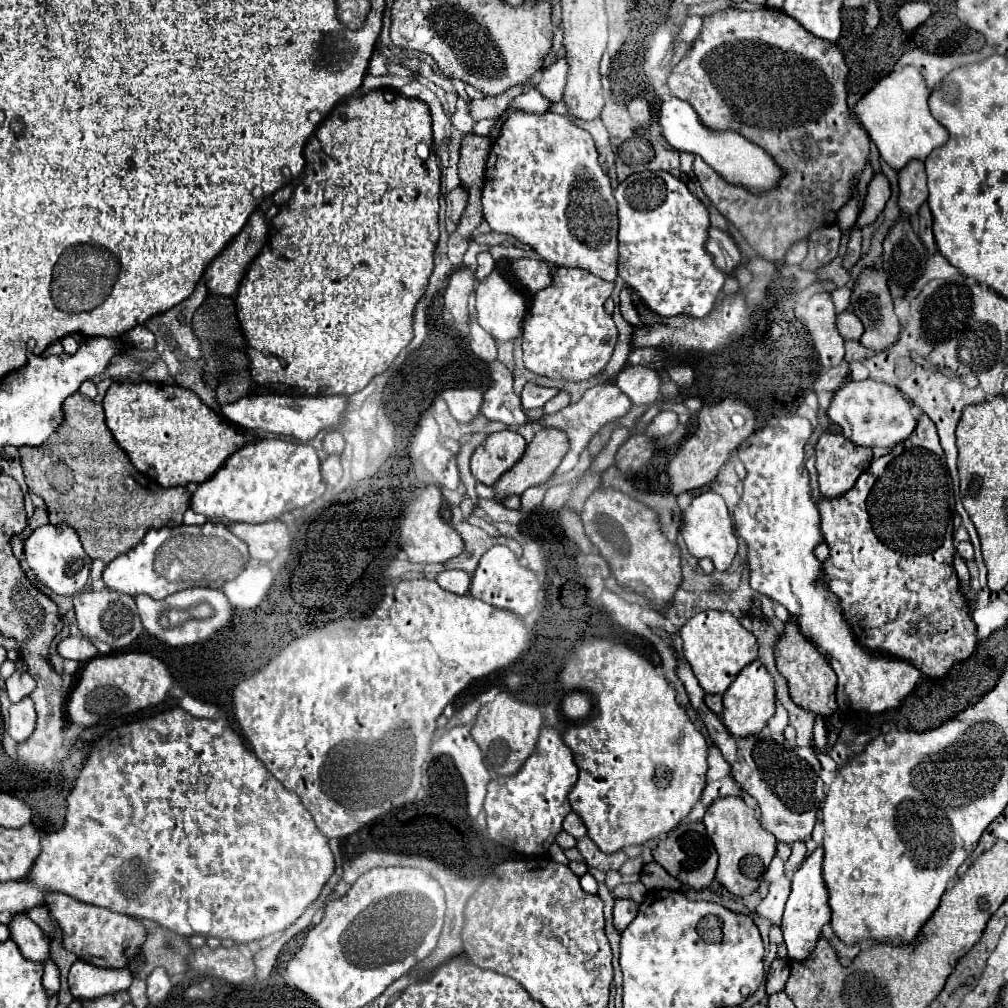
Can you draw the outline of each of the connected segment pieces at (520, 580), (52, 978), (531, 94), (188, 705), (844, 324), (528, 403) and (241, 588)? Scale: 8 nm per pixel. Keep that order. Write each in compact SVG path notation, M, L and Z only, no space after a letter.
M492 546L482 558L480 564L472 576L472 588L470 594L476 596L478 600L492 604L496 608L510 610L518 616L530 614L536 604L538 604L538 592L540 592L540 582L538 576L520 564L520 558L508 548L508 546Z
M52 958L44 960L44 978L42 978L42 984L44 984L44 988L50 994L56 994L58 988L60 988L60 970L58 970L58 966L56 966L56 962Z
M528 88L524 94L520 94L520 96L516 96L510 104L508 104L508 108L500 114L500 118L498 118L498 122L494 124L494 128L490 130L490 134L488 134L488 138L490 138L490 142L494 142L498 136L500 136L500 130L502 130L502 126L504 126L504 122L506 122L506 118L512 114L512 112L528 112L528 114L544 114L546 110L550 108L550 102L536 90L536 88Z
M187 694L180 700L180 708L184 708L188 714L196 716L196 718L214 718L218 714L218 708L214 704L208 702L200 702L196 698L192 698Z
M842 312L842 314L838 314L836 324L838 324L838 332L840 332L840 336L844 340L860 340L860 336L864 332L864 326L856 318L854 312Z
M528 382L520 394L522 404L526 410L534 410L534 408L542 408L550 398L554 398L558 394L556 388L546 388L546 386L538 386Z
M248 566L234 580L224 584L222 590L236 608L248 610L256 608L268 596L272 582L274 572L268 566Z

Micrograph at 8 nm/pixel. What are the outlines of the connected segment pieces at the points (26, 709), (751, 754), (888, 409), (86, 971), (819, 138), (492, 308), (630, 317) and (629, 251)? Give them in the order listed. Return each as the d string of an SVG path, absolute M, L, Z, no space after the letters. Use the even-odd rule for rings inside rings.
M24 698L10 706L10 736L16 742L24 742L36 728L36 710L30 698Z
M678 658L676 674L684 682L692 708L702 712L702 720L708 728L712 742L722 750L722 756L730 762L732 778L742 786L744 792L758 800L762 826L768 832L772 832L778 842L806 842L812 834L812 828L816 824L816 812L824 798L824 782L820 780L820 760L816 758L814 748L776 744L774 740L760 740L756 736L748 736L744 740L734 738L732 734L728 734L722 720L706 708L704 690L698 686L694 672L684 658Z
M850 380L846 382L832 398L828 408L828 416L834 424L842 428L842 434L850 438L858 446L886 446L894 448L898 442L904 442L916 428L918 420L912 414L912 406L904 398L904 394L888 384L880 384L876 380Z
M76 960L70 968L68 984L74 998L100 998L128 990L132 984L132 970L96 968L88 962Z
M728 8L702 16L700 34L692 42L688 54L672 68L668 76L672 96L690 102L708 128L736 130L742 136L748 136L752 142L770 152L778 166L786 172L778 188L762 196L754 196L744 188L724 182L702 158L696 158L694 162L694 174L704 194L712 200L718 212L740 230L740 234L764 260L784 260L792 244L806 240L810 232L822 226L834 224L838 210L852 196L854 180L864 170L870 140L864 128L850 116L846 104L846 74L848 66L840 48L836 44L828 44L828 40L808 34L804 26L788 18L788 14L782 10L756 8L746 12Z
M500 268L492 270L486 280L476 286L476 322L494 338L494 340L516 340L522 336L522 322L528 312L528 298L518 288L518 284L506 276Z
M624 288L624 290L620 292L620 312L622 312L622 316L624 316L626 322L630 322L630 324L636 326L636 328L642 328L644 324L642 324L638 312L636 312L632 300L630 300L630 294L632 294L630 288Z
M646 170L646 172L630 174L624 182L618 184L614 196L616 196L616 202L618 202L618 224L620 224L620 226L618 226L618 244L620 244L620 246L618 246L618 276L640 296L642 304L644 304L646 308L650 308L650 310L652 310L654 314L658 314L658 316L664 316L664 318L672 318L672 316L680 316L680 314L692 316L692 318L704 318L704 316L708 316L710 310L712 310L714 304L716 304L716 298L718 298L720 290L722 290L724 274L714 266L712 256L704 250L704 242L708 240L708 228L710 228L710 220L708 220L708 210L706 210L706 206L704 206L696 196L690 194L688 186L686 186L680 178L672 176L670 172L648 172L648 170Z

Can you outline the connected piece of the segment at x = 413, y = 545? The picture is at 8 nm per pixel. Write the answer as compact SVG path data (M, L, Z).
M418 486L410 502L404 506L404 520L400 522L398 544L406 552L410 562L418 564L444 564L446 560L458 556L464 550L460 534L442 520L442 494L438 486Z

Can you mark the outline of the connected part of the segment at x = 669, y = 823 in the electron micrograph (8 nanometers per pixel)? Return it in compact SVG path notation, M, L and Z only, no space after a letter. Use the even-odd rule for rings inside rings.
M588 640L588 642L582 642L582 646L578 646L574 650L574 654L570 656L568 664L564 666L562 674L560 674L560 682L564 686L564 690L584 690L592 696L594 700L594 710L590 712L590 716L586 720L582 720L580 724L574 724L572 728L568 728L564 732L564 742L566 746L574 752L574 762L576 766L580 768L580 776L578 776L578 782L572 786L570 794L568 794L568 800L570 800L570 806L572 810L582 818L582 822L586 824L586 830L588 830L588 836L592 838L592 842L606 854L612 854L616 850L622 850L626 846L632 846L632 844L644 844L646 840L652 840L652 838L658 838L662 834L668 834L672 832L686 816L688 812L692 810L692 806L700 800L702 796L702 790L706 786L706 770L708 770L708 762L706 762L706 754L708 754L708 744L704 740L704 736L696 730L694 724L690 724L690 718L688 714L684 712L684 708L676 702L676 692L674 688L668 684L668 680L664 680L660 674L656 674L654 666L642 658L638 652L630 650L628 646L624 644L614 644L610 640Z

